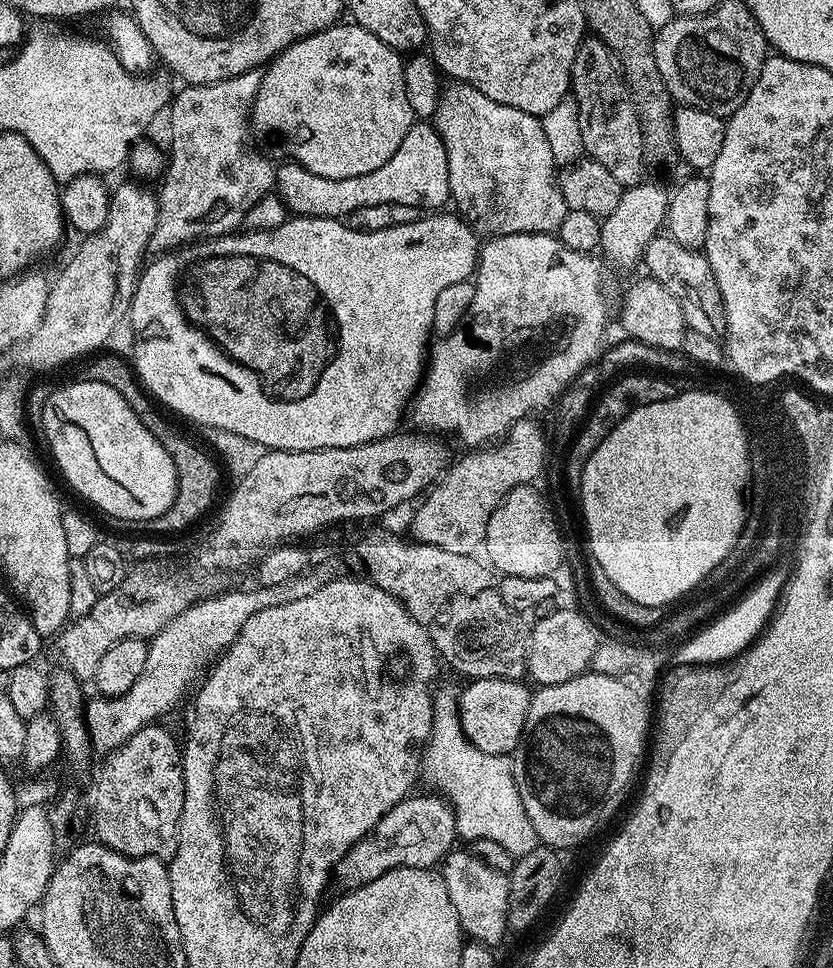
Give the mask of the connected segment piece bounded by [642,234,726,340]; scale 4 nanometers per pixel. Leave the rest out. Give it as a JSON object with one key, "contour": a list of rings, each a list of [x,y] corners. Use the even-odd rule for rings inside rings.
{"contour":[[[667,234],[652,239],[646,246],[643,267],[648,267],[647,275],[658,281],[674,298],[678,298],[678,306],[682,306],[682,318],[687,331],[703,334],[705,338],[720,340],[726,333],[726,310],[722,306],[722,294],[718,290],[718,282],[714,278],[714,270],[710,270],[710,262],[703,251],[682,246]]]}

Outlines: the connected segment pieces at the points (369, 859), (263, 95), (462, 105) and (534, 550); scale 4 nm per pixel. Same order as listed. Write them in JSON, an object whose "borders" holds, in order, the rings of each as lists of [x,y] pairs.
{"borders":[[[[417,794],[405,797],[405,800],[402,803],[396,804],[394,807],[388,811],[382,819],[376,824],[372,833],[367,834],[362,839],[358,841],[354,846],[350,848],[350,850],[339,860],[336,864],[336,870],[334,873],[334,878],[336,882],[340,882],[343,886],[343,889],[351,890],[353,888],[360,888],[362,885],[366,885],[368,882],[372,882],[375,878],[380,878],[382,874],[389,872],[392,869],[398,868],[432,868],[435,867],[438,863],[441,863],[445,856],[453,849],[453,842],[457,841],[457,834],[456,834],[456,813],[455,809],[452,807],[451,804],[448,803],[446,799],[438,794],[428,794],[432,796],[416,796]]],[[[337,22],[330,28],[323,28],[321,32],[315,32],[312,36],[303,36],[301,40],[295,40],[289,48],[282,50],[263,69],[260,78],[260,89],[256,95],[256,100],[252,104],[252,115],[250,124],[253,129],[261,128],[264,136],[293,164],[300,164],[310,174],[318,174],[322,178],[358,178],[362,174],[370,174],[370,170],[378,170],[378,166],[384,165],[402,146],[402,138],[412,129],[414,115],[411,110],[410,101],[407,97],[406,83],[403,81],[403,70],[405,61],[401,53],[395,52],[386,42],[374,38],[370,30],[358,26],[354,22]]],[[[452,82],[449,85],[449,88],[447,85],[441,91],[434,115],[434,123],[442,142],[446,146],[446,162],[450,170],[450,200],[453,205],[456,203],[457,209],[455,208],[455,211],[472,225],[473,232],[484,238],[505,236],[506,234],[534,234],[535,232],[556,234],[559,227],[562,226],[563,218],[566,217],[569,211],[569,206],[560,193],[558,165],[550,154],[550,142],[546,142],[546,134],[544,133],[541,117],[526,114],[526,110],[514,110],[514,106],[502,106],[502,102],[494,102],[494,98],[486,98],[486,94],[474,90],[474,86],[469,84]]],[[[532,484],[514,486],[494,514],[490,514],[490,526],[486,526],[482,548],[488,551],[487,563],[497,573],[518,578],[552,576],[564,560],[564,540],[560,537],[556,516],[543,494]]]]}

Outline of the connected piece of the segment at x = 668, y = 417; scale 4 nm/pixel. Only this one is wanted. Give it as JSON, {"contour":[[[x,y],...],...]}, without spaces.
{"contour":[[[716,390],[709,392],[684,392],[677,391],[675,396],[666,398],[662,402],[650,402],[638,404],[632,409],[632,413],[590,454],[586,462],[586,470],[582,474],[582,482],[578,489],[580,495],[580,508],[584,511],[584,528],[588,531],[588,548],[592,551],[591,559],[606,575],[610,582],[622,590],[622,594],[634,598],[634,602],[642,602],[642,606],[654,606],[663,609],[664,604],[672,604],[692,591],[693,587],[702,580],[707,580],[715,573],[722,550],[728,552],[732,548],[732,540],[736,540],[736,528],[740,528],[740,484],[744,484],[744,436],[740,436],[740,424],[736,424],[736,415],[724,400],[718,399]]]}

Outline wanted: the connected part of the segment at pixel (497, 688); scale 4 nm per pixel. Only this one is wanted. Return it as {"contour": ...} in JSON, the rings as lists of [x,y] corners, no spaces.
{"contour":[[[482,678],[465,684],[468,685],[465,686],[464,693],[459,693],[458,696],[460,726],[464,731],[464,737],[478,750],[482,750],[486,754],[508,756],[515,752],[524,729],[526,714],[530,710],[530,702],[532,701],[530,688],[527,688],[520,680],[503,680],[502,678]]]}

